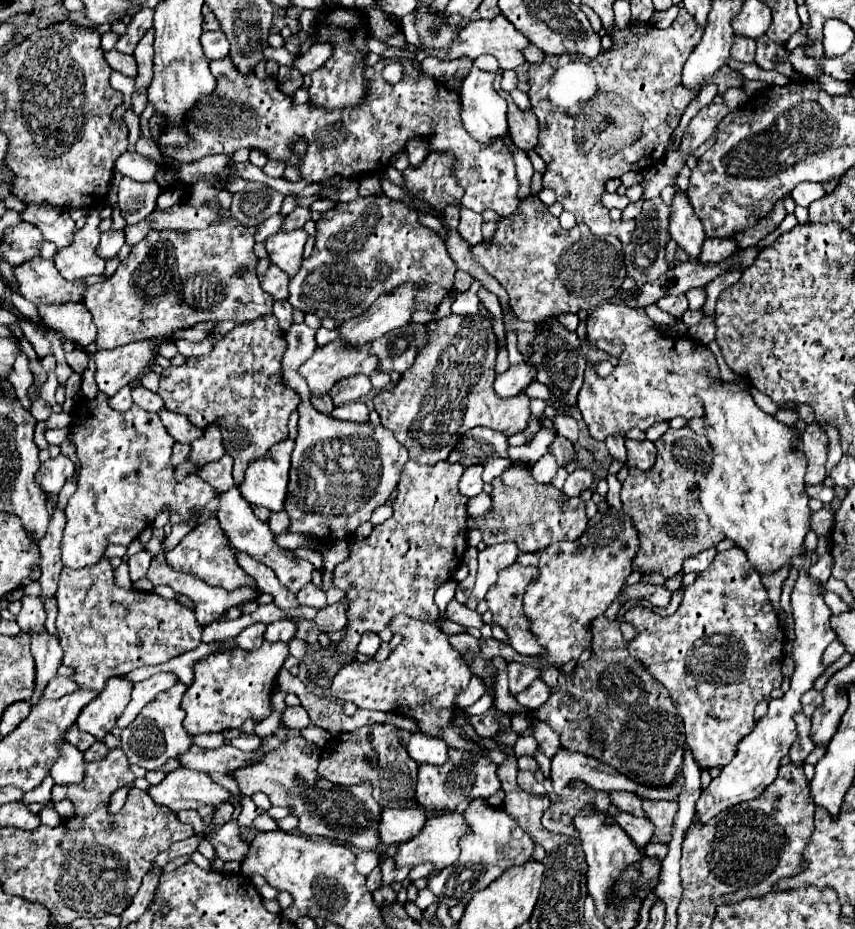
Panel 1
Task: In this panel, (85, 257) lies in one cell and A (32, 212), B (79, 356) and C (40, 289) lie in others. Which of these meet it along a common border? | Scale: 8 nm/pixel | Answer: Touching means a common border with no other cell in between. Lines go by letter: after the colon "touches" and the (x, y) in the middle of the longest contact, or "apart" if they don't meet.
A: touches (71, 242)
B: apart
C: touches (62, 275)

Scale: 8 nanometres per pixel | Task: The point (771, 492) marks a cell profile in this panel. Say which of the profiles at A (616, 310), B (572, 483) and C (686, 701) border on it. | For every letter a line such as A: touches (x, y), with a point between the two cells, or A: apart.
A: touches (697, 394)
B: apart
C: touches (747, 560)

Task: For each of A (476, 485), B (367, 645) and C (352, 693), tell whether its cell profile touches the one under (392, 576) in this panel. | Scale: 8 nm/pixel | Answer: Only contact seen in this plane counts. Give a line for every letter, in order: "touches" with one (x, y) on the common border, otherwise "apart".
A: touches (459, 486)
B: touches (362, 635)
C: touches (410, 617)

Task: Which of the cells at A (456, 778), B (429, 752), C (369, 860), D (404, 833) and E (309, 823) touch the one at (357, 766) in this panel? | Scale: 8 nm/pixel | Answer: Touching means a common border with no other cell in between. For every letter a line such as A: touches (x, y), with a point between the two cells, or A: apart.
A: touches (416, 781)
B: touches (408, 753)
C: apart
D: touches (394, 807)
E: touches (346, 786)

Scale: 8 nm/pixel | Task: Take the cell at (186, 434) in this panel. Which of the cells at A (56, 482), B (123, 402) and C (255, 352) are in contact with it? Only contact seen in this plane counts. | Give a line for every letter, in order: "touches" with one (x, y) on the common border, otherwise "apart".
A: apart
B: apart
C: touches (185, 416)

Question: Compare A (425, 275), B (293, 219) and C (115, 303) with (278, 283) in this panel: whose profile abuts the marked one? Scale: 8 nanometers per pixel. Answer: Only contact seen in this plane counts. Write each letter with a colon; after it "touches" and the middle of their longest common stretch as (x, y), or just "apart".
A: touches (288, 287)
B: apart
C: touches (265, 290)

